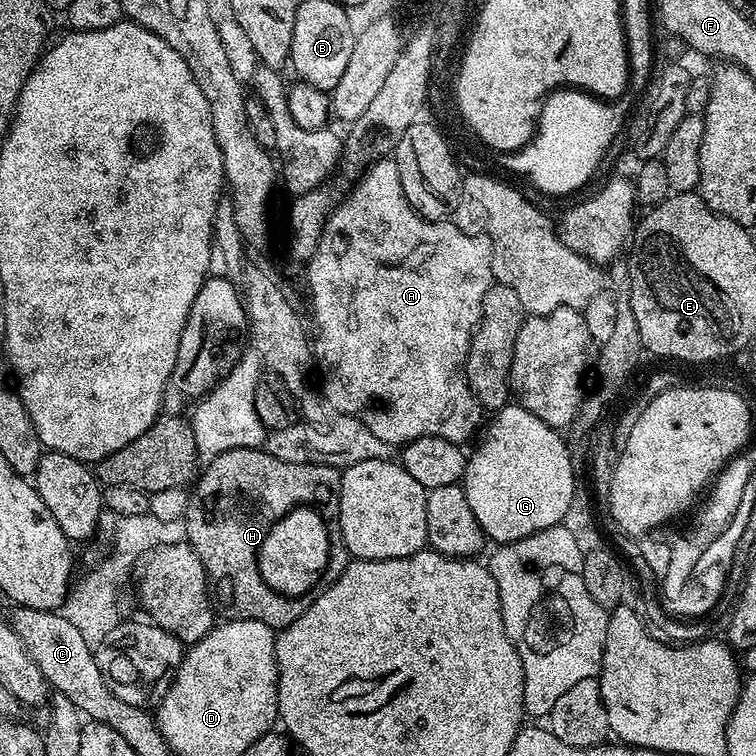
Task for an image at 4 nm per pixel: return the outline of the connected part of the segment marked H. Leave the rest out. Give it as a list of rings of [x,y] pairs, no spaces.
[[[235,448],[234,450],[226,450],[222,454],[218,454],[214,459],[207,461],[203,465],[202,471],[199,473],[198,479],[195,481],[194,487],[191,489],[188,505],[186,506],[185,518],[185,534],[186,543],[188,543],[198,554],[198,558],[202,562],[204,572],[208,576],[211,595],[214,597],[214,604],[217,609],[220,608],[225,612],[228,620],[253,620],[254,622],[266,622],[266,626],[270,626],[274,630],[283,630],[289,628],[298,618],[302,618],[302,614],[308,608],[304,602],[284,602],[284,598],[272,594],[266,586],[264,586],[264,572],[260,562],[294,562],[294,514],[296,512],[328,512],[328,510],[340,510],[340,478],[341,469],[331,468],[326,465],[302,464],[295,465],[294,462],[279,461],[278,458],[272,457],[270,453],[260,448]]]

